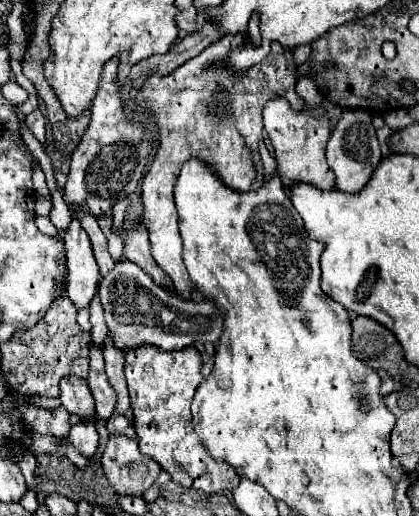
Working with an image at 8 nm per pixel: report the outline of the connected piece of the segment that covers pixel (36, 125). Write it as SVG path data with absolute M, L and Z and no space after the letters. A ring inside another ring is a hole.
M39 109L34 110L26 116L26 125L36 136L37 140L44 146L46 143L46 118Z

